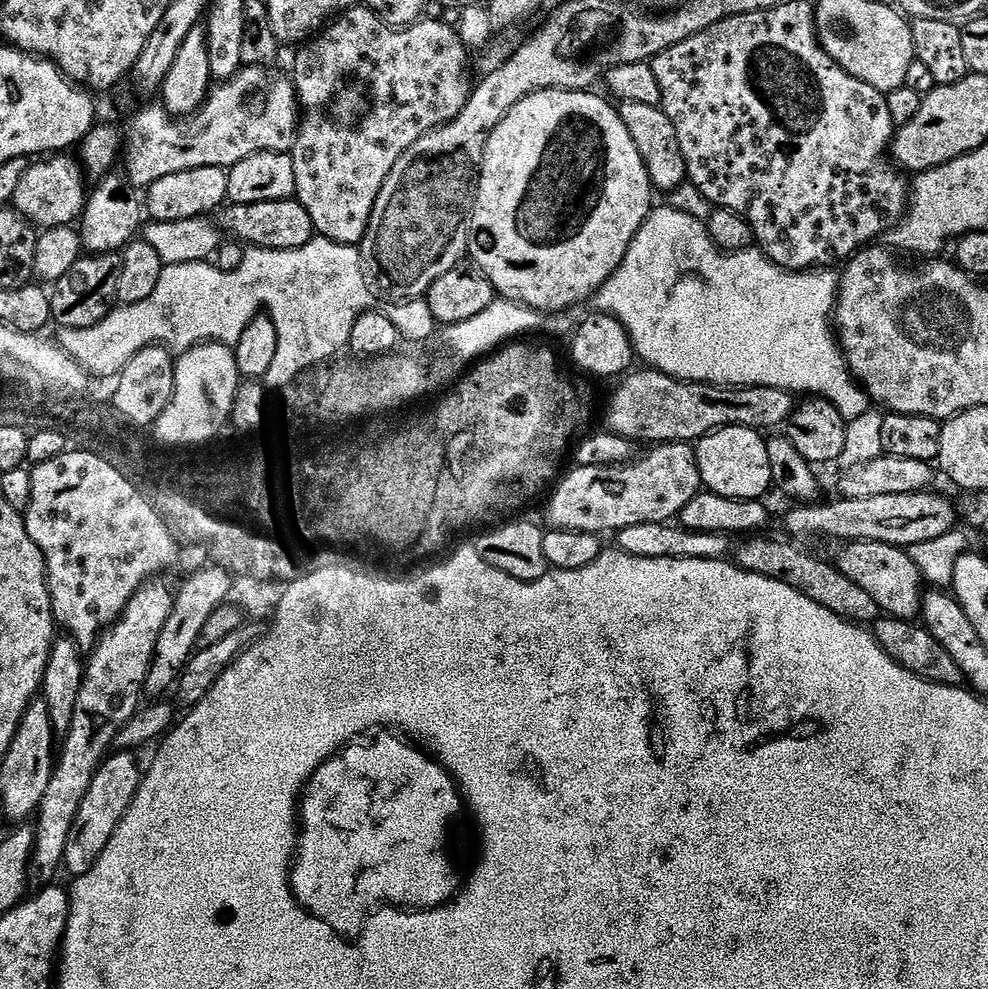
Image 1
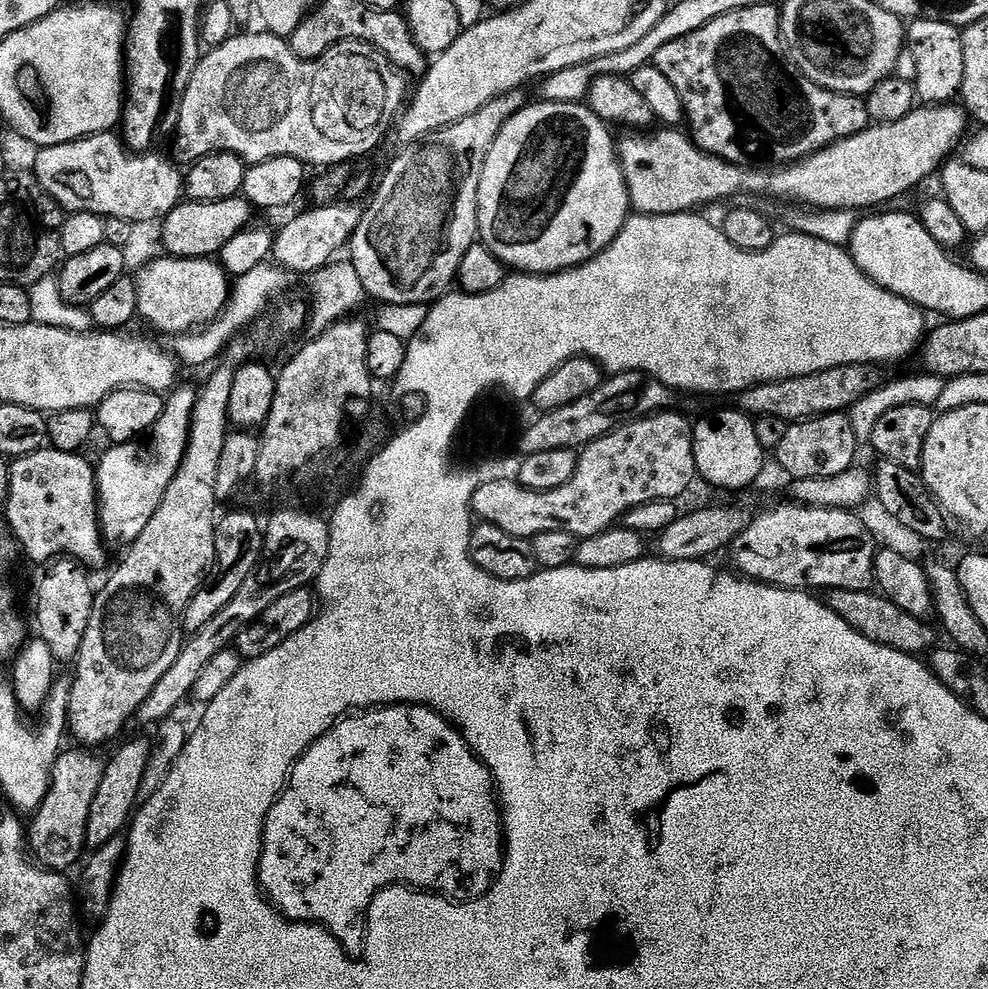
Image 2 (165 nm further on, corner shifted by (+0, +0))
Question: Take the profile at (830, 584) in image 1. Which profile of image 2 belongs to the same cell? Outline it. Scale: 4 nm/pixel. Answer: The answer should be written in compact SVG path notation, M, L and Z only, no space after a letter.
M833 588L827 596L828 607L837 612L851 628L858 630L858 634L870 638L870 642L878 642L882 646L917 658L931 653L937 647L936 632L931 628L931 623L914 618L914 614L906 614L906 610L894 606L894 602L883 594L877 594L872 590L859 592Z

